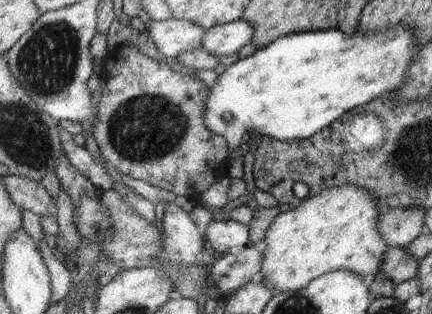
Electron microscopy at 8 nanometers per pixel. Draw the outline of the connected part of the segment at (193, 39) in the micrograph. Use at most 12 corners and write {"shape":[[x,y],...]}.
{"shape":[[150,20],[143,31],[164,57],[200,48],[205,30],[190,20]]}

